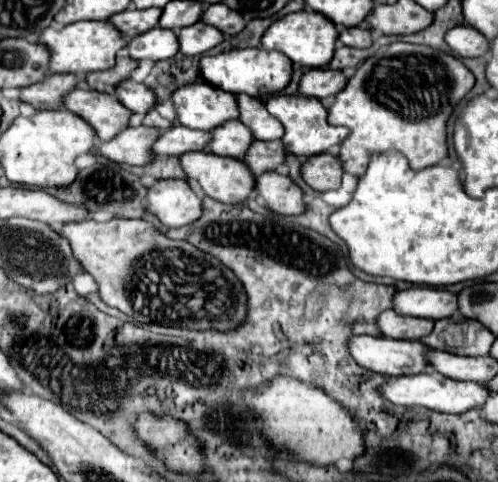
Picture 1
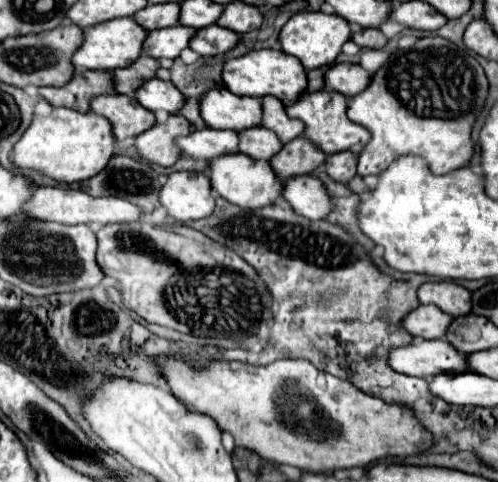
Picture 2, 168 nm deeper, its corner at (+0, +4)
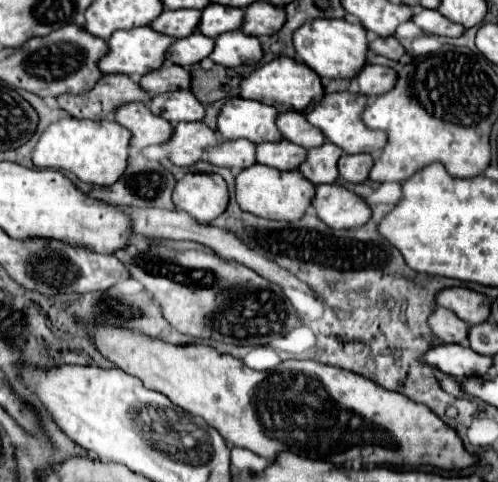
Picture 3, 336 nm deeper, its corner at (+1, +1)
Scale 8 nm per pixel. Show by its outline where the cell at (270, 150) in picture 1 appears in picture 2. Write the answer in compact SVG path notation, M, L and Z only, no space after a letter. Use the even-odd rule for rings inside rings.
M300 136L284 144L282 150L268 160L274 174L280 178L286 178L286 176L310 174L312 170L316 170L326 158L326 154L314 150L312 146L314 144L308 144L308 140L302 140Z

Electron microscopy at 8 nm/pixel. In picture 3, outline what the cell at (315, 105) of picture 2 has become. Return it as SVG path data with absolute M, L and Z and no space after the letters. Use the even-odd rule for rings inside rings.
M349 91L329 93L329 95L325 95L325 99L315 109L311 109L307 113L307 121L311 125L319 127L325 133L327 141L335 143L345 153L371 153L371 155L377 155L387 145L387 135L385 135L385 131L369 129L361 121L361 113L363 113L365 107L367 107L367 95L349 93Z

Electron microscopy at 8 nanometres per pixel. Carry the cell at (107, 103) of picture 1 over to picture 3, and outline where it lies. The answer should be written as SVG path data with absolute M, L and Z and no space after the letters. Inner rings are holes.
M129 103L117 109L115 121L133 133L131 145L137 149L163 145L173 135L173 125L159 115L153 115L145 103Z

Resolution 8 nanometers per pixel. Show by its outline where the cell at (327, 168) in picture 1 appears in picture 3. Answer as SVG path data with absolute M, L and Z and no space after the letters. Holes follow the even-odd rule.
M341 155L339 173L349 183L363 183L369 179L369 171L373 167L371 155Z

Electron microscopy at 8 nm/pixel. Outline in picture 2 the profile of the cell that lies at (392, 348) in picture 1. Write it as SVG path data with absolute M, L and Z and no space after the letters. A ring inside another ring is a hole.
M414 338L412 344L390 348L388 366L400 374L430 378L466 370L466 356L460 356L452 344L446 344L446 340Z

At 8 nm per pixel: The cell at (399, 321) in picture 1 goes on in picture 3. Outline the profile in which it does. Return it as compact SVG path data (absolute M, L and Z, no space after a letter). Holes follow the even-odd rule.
M437 307L431 313L429 327L435 331L435 335L443 343L459 343L459 345L467 343L469 325L465 321L461 321L453 311L449 311L445 307Z

